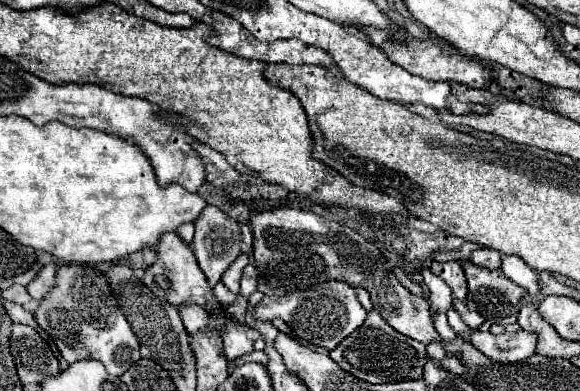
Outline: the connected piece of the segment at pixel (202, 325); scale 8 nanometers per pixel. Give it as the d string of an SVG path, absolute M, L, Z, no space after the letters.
M187 303L187 305L181 307L179 313L181 313L183 325L185 325L185 329L187 329L189 335L199 335L199 333L209 331L209 317L211 315L203 307Z

